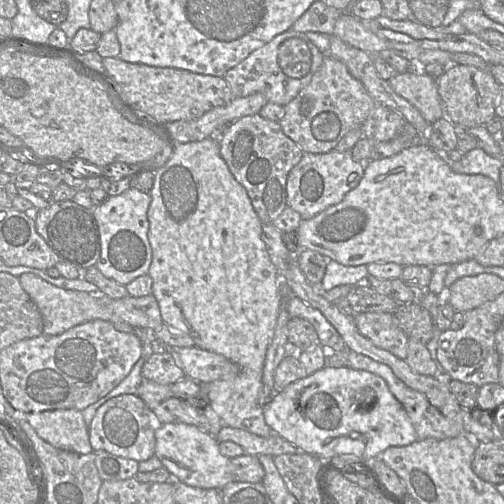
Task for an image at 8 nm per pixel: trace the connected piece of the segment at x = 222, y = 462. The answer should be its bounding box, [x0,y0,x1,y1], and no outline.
[155,424,234,490]

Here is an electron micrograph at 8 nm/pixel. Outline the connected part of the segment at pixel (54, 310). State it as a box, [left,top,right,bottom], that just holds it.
[19,273,164,336]

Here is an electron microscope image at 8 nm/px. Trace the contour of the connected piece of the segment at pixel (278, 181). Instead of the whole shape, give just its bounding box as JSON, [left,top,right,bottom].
[219,113,304,224]

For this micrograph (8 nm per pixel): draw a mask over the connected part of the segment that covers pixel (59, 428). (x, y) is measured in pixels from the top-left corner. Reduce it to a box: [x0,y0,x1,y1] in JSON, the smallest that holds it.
[26,409,93,454]

